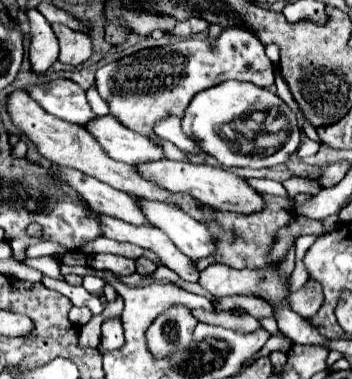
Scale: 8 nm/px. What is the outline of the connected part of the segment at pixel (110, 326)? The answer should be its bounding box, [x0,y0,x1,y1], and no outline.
[100,316,124,350]

